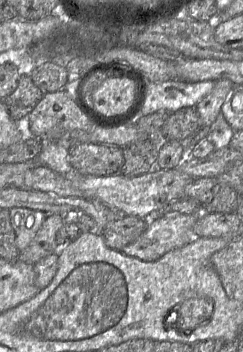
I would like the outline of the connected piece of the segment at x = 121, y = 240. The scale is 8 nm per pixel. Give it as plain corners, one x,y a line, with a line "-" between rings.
119,215
100,234
109,248
121,251
146,230
149,220
136,216

